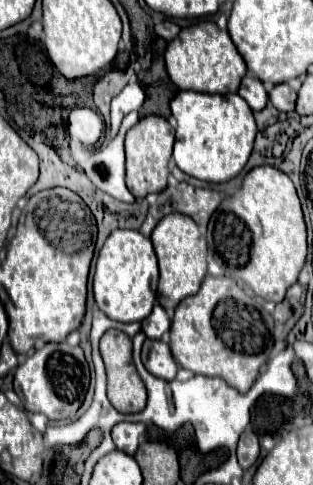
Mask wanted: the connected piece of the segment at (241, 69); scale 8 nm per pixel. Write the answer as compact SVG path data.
M213 21L181 29L181 33L165 49L165 69L179 89L205 91L205 93L235 93L245 75L245 63L235 49L227 31L219 29Z

